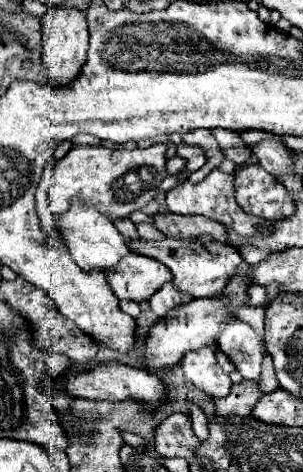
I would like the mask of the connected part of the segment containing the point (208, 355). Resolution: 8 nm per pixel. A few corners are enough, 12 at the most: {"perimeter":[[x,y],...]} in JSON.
{"perimeter":[[215,346],[185,354],[185,376],[207,396],[223,398],[233,382]]}

